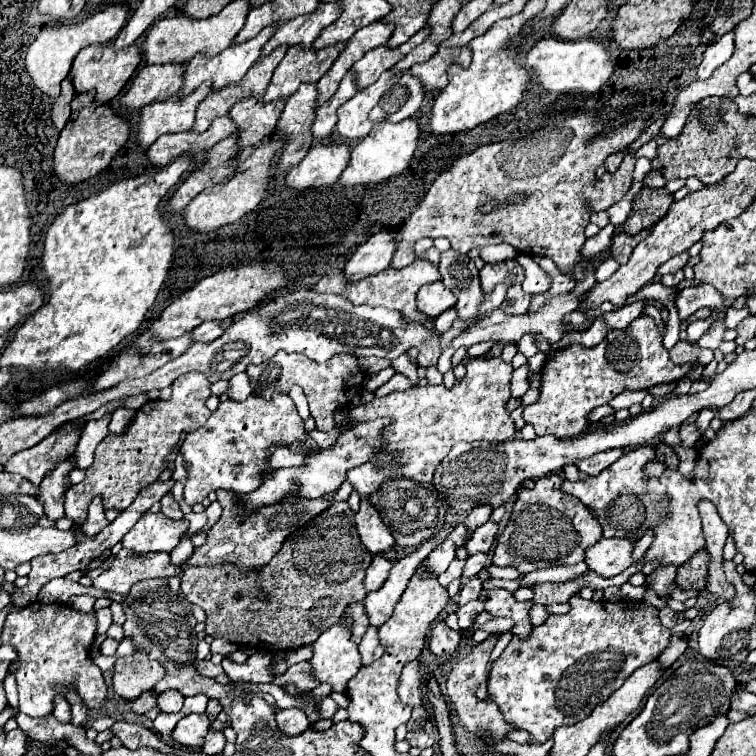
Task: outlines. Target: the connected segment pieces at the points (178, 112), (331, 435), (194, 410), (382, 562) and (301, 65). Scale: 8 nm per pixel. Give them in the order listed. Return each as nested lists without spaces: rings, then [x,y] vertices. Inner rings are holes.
[[[201,84],[195,92],[191,92],[183,100],[179,100],[177,96],[171,96],[163,102],[145,106],[141,110],[141,118],[137,124],[137,134],[135,134],[137,144],[141,148],[149,148],[163,134],[191,130],[195,108],[209,92],[211,90],[207,88],[207,84]]]
[[[337,426],[337,428],[333,428],[333,432],[319,432],[319,430],[313,430],[309,436],[313,438],[317,450],[325,450],[325,448],[329,448],[329,446],[337,440],[339,432],[341,432],[341,428]]]
[[[189,372],[179,376],[173,384],[171,400],[149,400],[145,402],[135,418],[133,424],[127,428],[125,434],[109,434],[103,438],[95,450],[95,462],[85,472],[85,480],[67,488],[65,492],[65,516],[81,526],[87,518],[87,508],[95,496],[103,498],[103,508],[123,510],[135,500],[137,492],[155,482],[167,466],[169,454],[177,448],[181,432],[193,432],[207,422],[211,410],[205,406],[207,398],[211,396],[209,380],[201,372]]]
[[[377,554],[371,562],[371,566],[367,568],[367,576],[365,576],[365,590],[379,590],[383,586],[383,582],[389,576],[389,570],[393,568],[393,562],[387,560],[383,554]]]
[[[333,44],[323,50],[289,48],[285,58],[279,62],[279,66],[273,72],[263,102],[287,100],[291,94],[297,92],[301,84],[307,82],[315,84],[327,72],[327,68],[331,68],[331,64],[335,62],[335,58],[343,48],[345,44]]]

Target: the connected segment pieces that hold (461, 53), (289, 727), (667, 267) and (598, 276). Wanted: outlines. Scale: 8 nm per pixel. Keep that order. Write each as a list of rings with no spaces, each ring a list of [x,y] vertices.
[[[463,46],[463,48],[439,48],[435,52],[435,56],[431,56],[427,62],[411,66],[411,72],[415,78],[421,80],[423,88],[427,92],[437,92],[437,90],[447,86],[447,74],[445,72],[447,72],[447,66],[453,62],[467,66],[471,62],[469,48],[467,46]]]
[[[287,708],[277,712],[277,730],[283,732],[285,736],[299,736],[309,728],[309,720],[303,710],[299,708]]]
[[[683,252],[683,254],[677,254],[677,256],[673,256],[671,260],[667,260],[665,264],[661,264],[659,266],[659,270],[657,270],[657,276],[663,276],[663,274],[673,274],[673,272],[677,272],[679,268],[683,268],[685,266],[685,262],[689,260],[689,254],[687,252]]]
[[[609,258],[609,260],[601,262],[601,266],[595,270],[595,280],[597,280],[597,282],[607,280],[607,278],[617,270],[617,268],[619,268],[619,262],[617,262],[615,258]]]

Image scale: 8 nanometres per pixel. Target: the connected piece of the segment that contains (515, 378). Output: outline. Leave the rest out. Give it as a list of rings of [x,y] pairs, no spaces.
[[[528,364],[513,371],[510,385],[512,397],[521,398],[529,389],[529,384],[527,382],[528,373],[529,373]]]

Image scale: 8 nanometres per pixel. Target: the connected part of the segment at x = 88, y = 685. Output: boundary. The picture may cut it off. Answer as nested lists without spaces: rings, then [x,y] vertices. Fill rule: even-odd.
[[[29,604],[21,610],[13,610],[3,628],[3,638],[1,644],[9,644],[17,650],[17,658],[9,664],[9,674],[15,676],[17,680],[17,690],[19,690],[19,710],[27,716],[41,718],[49,716],[55,708],[55,696],[65,696],[65,688],[73,688],[73,692],[81,698],[83,706],[97,710],[103,706],[107,700],[107,686],[103,680],[103,672],[91,662],[89,650],[95,638],[95,614],[83,614],[71,608],[69,604]]]

